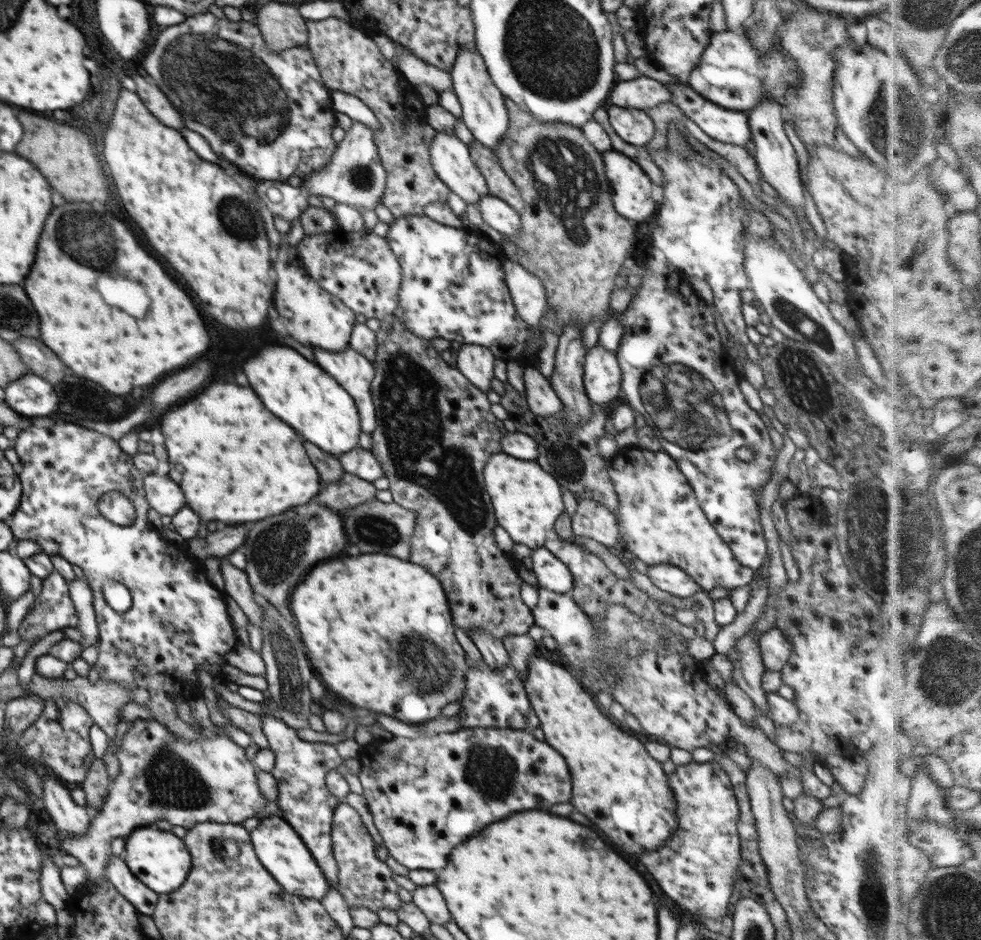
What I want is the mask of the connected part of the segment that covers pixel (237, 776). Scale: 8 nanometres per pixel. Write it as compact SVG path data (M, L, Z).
M136 719L132 722L133 725L130 727L130 730L124 734L122 738L122 743L120 745L120 773L118 777L114 780L112 788L110 788L109 793L107 794L107 800L104 802L101 811L90 821L90 828L79 835L66 835L62 832L58 832L60 836L60 847L59 851L62 853L71 854L75 856L80 863L86 867L86 880L84 888L90 888L96 883L101 883L102 881L107 880L105 875L105 870L110 860L111 855L111 842L114 838L124 837L127 838L129 834L134 829L140 829L142 827L148 827L150 824L154 824L157 820L168 820L170 824L174 826L184 826L184 828L192 828L196 824L207 823L208 821L219 821L220 823L232 823L232 824L241 824L248 818L256 816L264 806L266 806L267 798L259 791L257 772L259 769L255 767L255 764L252 764L250 760L246 757L245 749L238 744L235 744L231 738L228 738L226 735L221 736L221 734L210 734L209 732L204 733L202 739L198 741L186 741L186 739L176 735L170 731L163 724L160 724L156 720L150 719Z

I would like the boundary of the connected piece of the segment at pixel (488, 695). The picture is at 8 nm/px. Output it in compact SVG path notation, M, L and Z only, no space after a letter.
M467 655L467 673L465 676L465 693L459 703L461 728L513 728L526 730L528 715L532 712L530 699L526 694L523 681L517 670L507 662L504 668L490 668L483 660L475 663Z

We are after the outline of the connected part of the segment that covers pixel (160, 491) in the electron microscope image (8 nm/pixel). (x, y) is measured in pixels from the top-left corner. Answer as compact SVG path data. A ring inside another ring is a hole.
M145 474L143 488L149 508L154 508L161 516L172 517L186 504L182 490L168 475Z

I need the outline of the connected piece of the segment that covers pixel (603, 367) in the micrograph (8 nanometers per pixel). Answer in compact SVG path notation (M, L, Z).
M601 344L587 349L583 366L583 383L589 400L608 404L618 397L621 370L614 352Z

